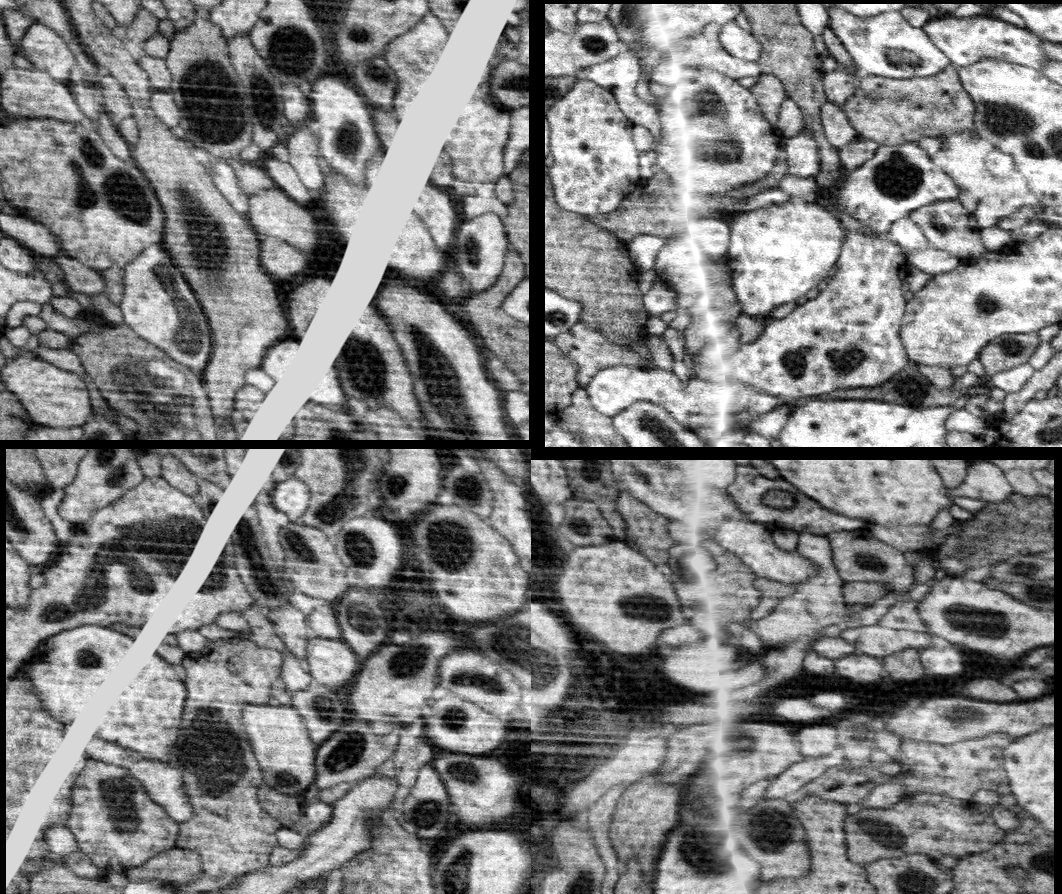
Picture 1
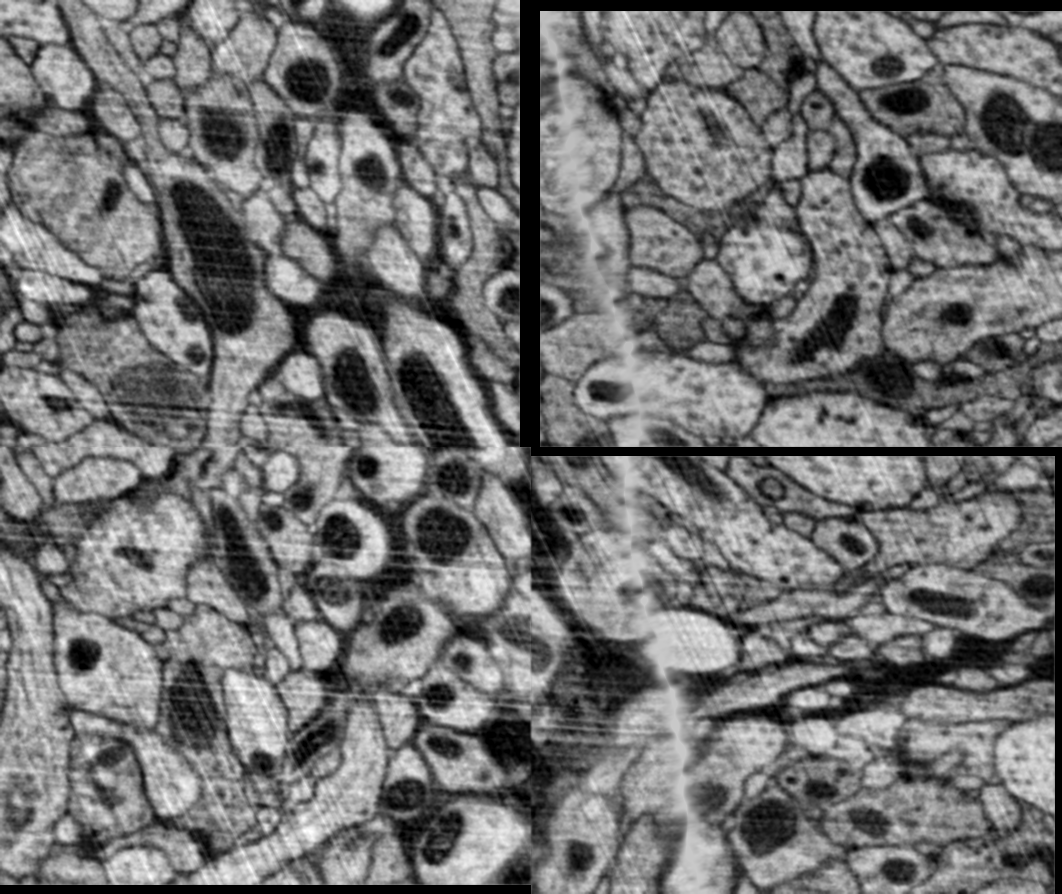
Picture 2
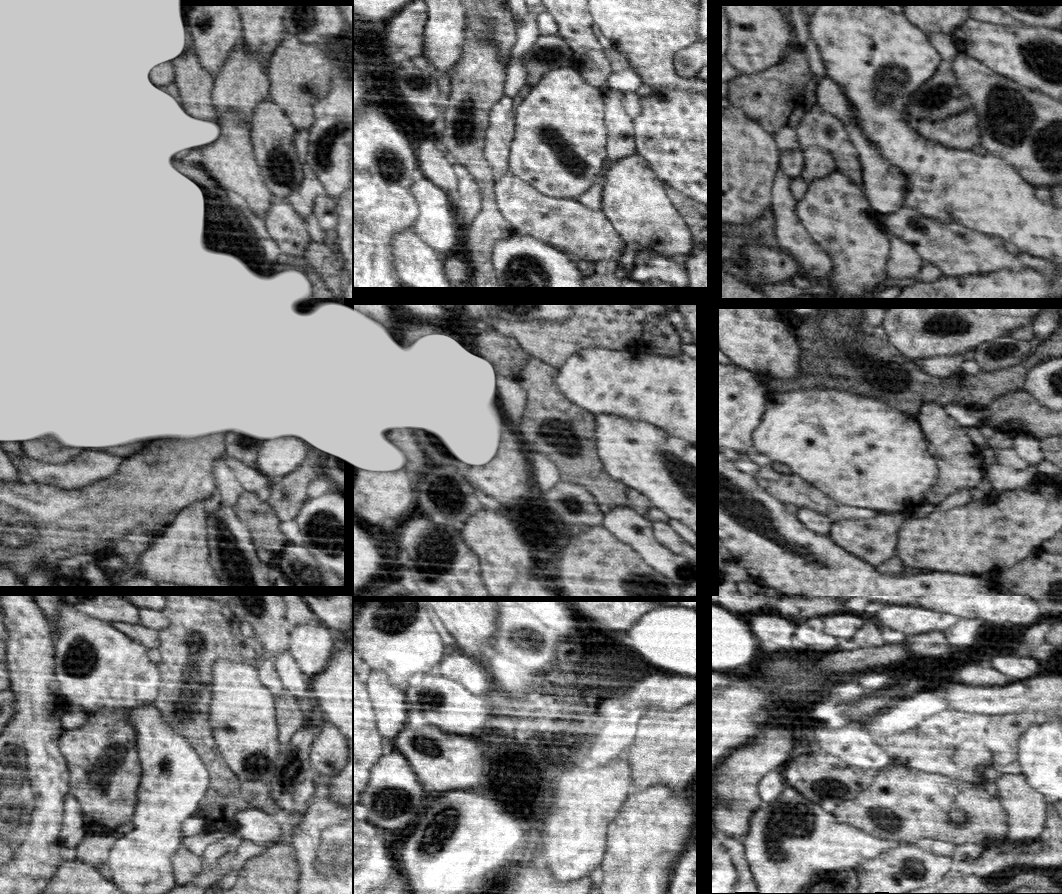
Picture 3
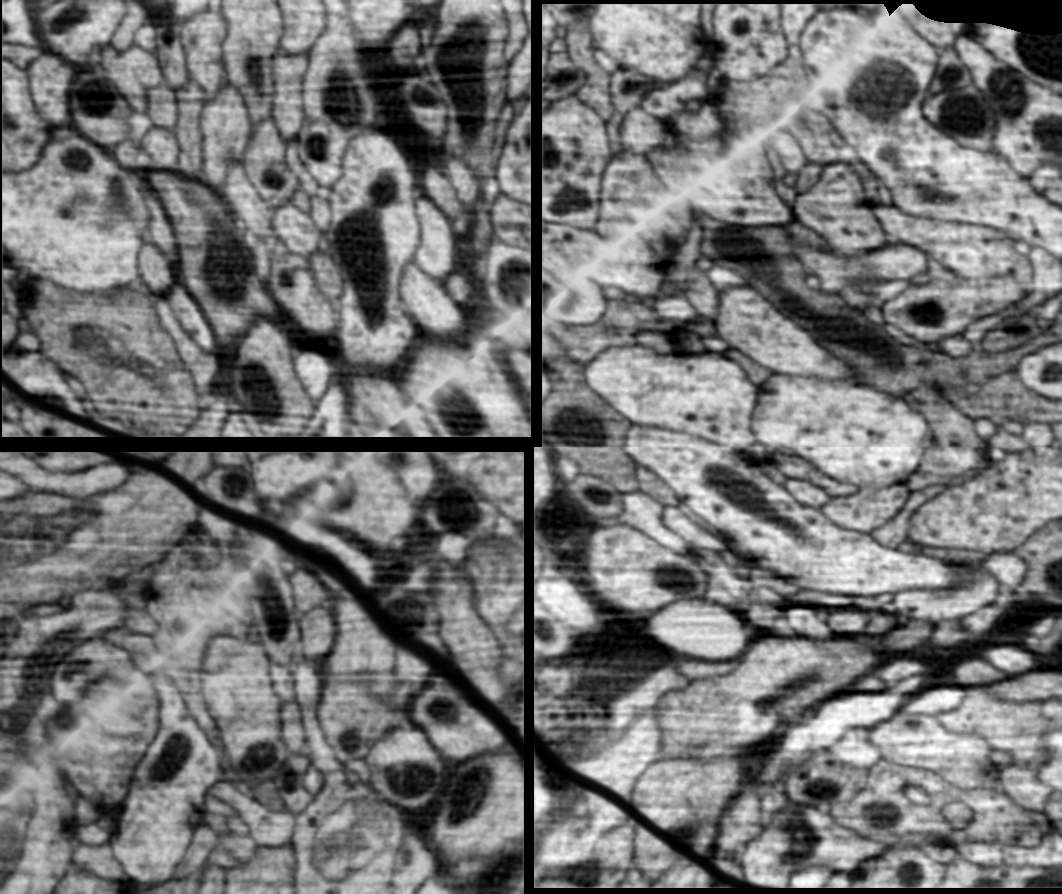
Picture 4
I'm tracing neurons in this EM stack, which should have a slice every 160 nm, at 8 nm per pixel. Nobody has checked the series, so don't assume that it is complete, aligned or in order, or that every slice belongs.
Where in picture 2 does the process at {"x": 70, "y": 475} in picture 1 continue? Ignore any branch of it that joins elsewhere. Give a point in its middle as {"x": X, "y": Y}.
{"x": 104, "y": 443}

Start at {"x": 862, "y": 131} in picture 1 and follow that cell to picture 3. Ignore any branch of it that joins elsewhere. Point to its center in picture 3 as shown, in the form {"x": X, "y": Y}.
{"x": 941, "y": 97}

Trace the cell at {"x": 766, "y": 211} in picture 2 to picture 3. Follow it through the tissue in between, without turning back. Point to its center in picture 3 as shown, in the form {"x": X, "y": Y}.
{"x": 811, "y": 258}

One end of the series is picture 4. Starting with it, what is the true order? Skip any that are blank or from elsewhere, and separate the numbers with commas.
4, 3, 2, 1

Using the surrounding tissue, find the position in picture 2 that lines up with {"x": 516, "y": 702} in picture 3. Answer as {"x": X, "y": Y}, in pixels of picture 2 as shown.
{"x": 529, "y": 695}

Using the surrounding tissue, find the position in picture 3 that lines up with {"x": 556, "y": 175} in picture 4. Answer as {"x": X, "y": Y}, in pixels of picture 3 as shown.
{"x": 553, "y": 150}

